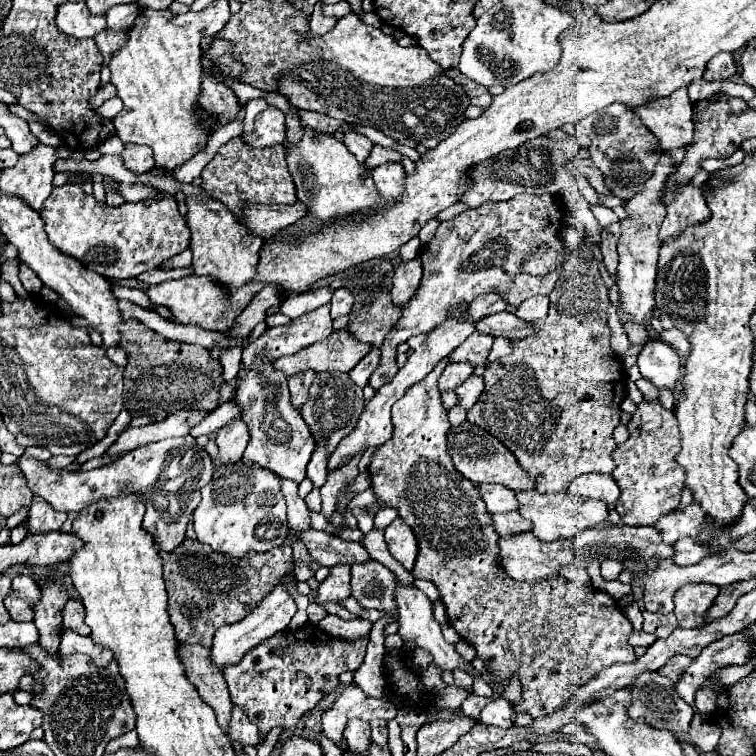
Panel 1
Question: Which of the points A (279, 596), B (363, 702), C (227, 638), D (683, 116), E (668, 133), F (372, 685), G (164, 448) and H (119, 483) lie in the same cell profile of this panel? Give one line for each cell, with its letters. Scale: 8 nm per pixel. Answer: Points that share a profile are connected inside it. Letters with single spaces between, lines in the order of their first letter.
A C
B
D E
F
G H

